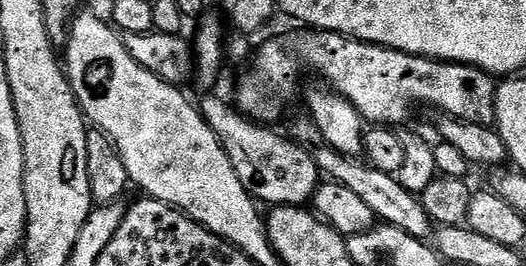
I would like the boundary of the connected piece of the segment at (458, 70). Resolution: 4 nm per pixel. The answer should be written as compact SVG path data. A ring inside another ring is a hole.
M299 30L296 36L283 36L280 40L267 40L263 45L258 45L257 51L254 53L253 61L255 65L251 68L251 73L244 78L239 84L239 89L235 92L234 103L237 105L238 111L244 117L250 118L256 122L271 122L267 120L275 120L282 114L283 100L287 100L299 88L299 68L312 68L316 72L316 77L322 78L330 87L334 88L336 92L340 92L344 98L351 103L356 110L359 111L360 116L364 121L370 122L375 126L399 126L395 124L403 124L411 116L411 107L414 104L428 104L431 108L436 108L436 113L445 116L455 116L459 120L465 122L473 122L474 124L490 125L495 118L495 89L497 87L496 81L492 79L486 72L482 72L480 68L475 68L472 64L453 64L450 60L430 60L427 56L414 56L413 54L405 54L398 52L392 48L382 48L380 44L364 44L362 40L352 40L349 36L343 36L339 32L324 32L322 30Z

